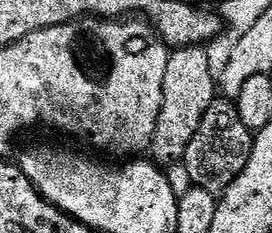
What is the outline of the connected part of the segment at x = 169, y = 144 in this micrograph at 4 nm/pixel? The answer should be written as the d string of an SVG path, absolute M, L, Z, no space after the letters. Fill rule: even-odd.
M191 46L172 50L166 64L166 80L162 80L162 112L158 112L158 128L154 128L154 140L150 147L151 161L167 168L183 163L186 148L206 116L206 108L218 97L218 78L213 74L204 46Z

